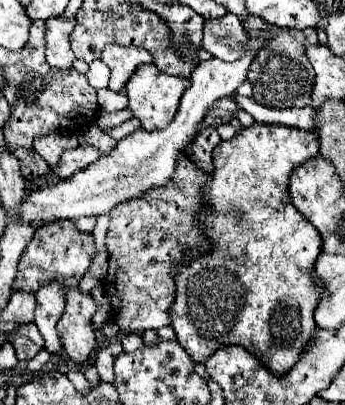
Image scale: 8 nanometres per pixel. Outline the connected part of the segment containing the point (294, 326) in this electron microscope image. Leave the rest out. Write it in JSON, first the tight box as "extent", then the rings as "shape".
{"extent":[169,123,323,377],"shape":[[[255,123],[249,129],[243,129],[239,135],[235,135],[229,141],[221,141],[215,149],[213,149],[213,165],[215,171],[211,175],[211,181],[201,189],[201,195],[205,197],[203,203],[205,207],[209,207],[209,213],[205,213],[205,217],[197,217],[197,225],[203,229],[205,237],[209,237],[209,251],[205,251],[203,255],[191,255],[189,259],[179,259],[179,265],[175,271],[175,301],[169,309],[169,317],[173,323],[173,329],[177,333],[177,341],[179,345],[187,351],[187,355],[195,361],[195,363],[205,363],[217,349],[225,347],[225,345],[241,345],[241,347],[255,347],[253,353],[261,359],[261,363],[277,377],[283,377],[285,373],[289,373],[289,369],[299,361],[301,353],[305,351],[305,347],[311,343],[313,335],[315,335],[315,321],[313,321],[313,309],[317,305],[317,297],[321,295],[321,289],[317,289],[317,285],[313,285],[313,281],[309,281],[309,273],[313,271],[313,261],[317,259],[317,255],[323,249],[323,241],[319,231],[303,217],[299,215],[299,211],[293,207],[287,185],[289,185],[289,175],[291,171],[305,163],[307,159],[315,157],[319,153],[319,141],[317,135],[311,131],[303,131],[303,129],[295,129],[295,127],[283,127],[283,125],[263,125],[263,123]]]}

